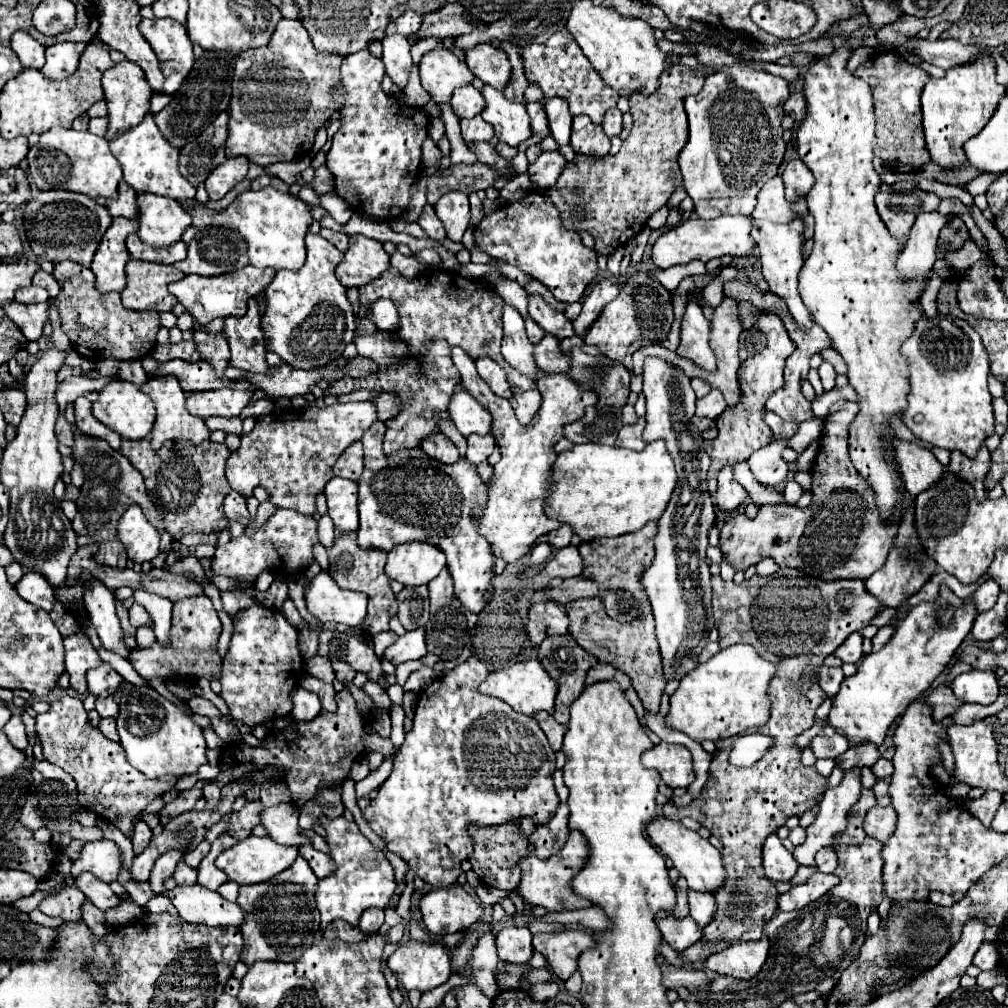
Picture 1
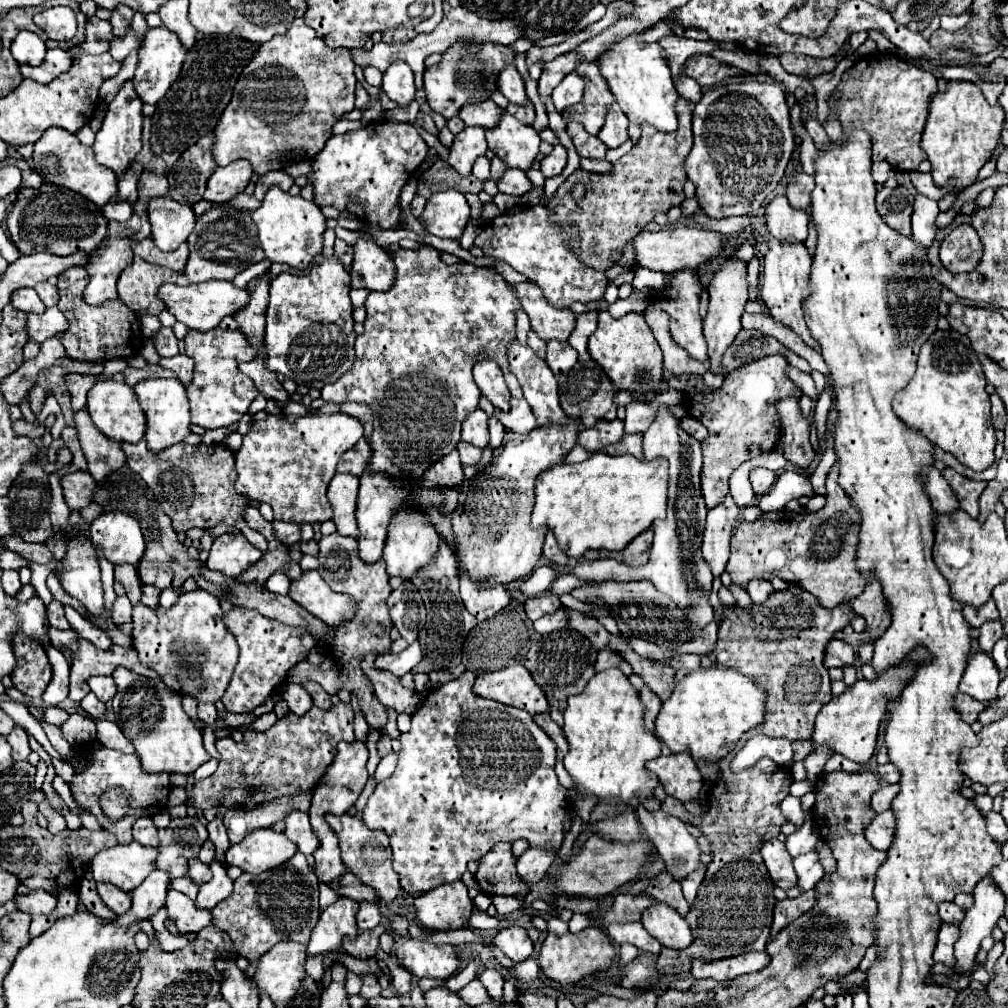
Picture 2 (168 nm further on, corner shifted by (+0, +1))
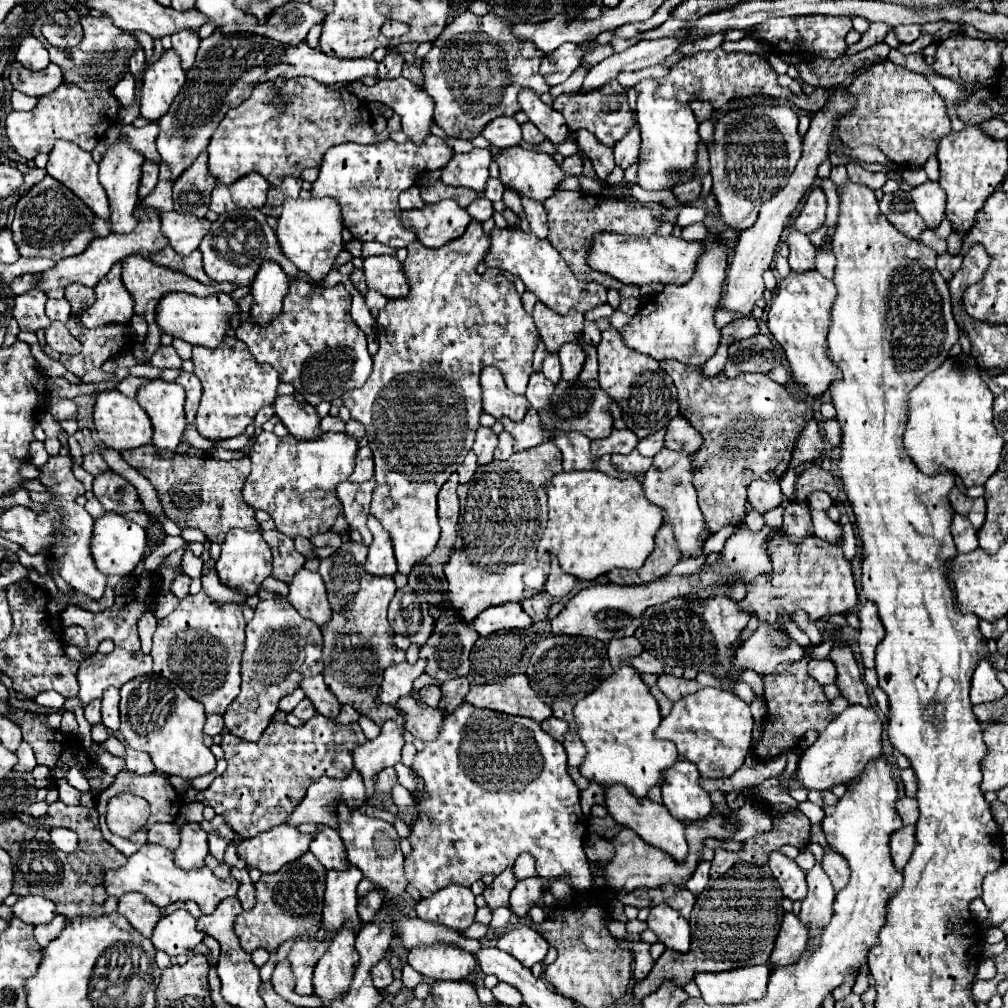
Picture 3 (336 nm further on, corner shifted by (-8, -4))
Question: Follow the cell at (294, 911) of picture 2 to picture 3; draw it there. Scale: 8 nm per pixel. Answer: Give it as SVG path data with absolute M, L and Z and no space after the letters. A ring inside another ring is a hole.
M306 852L302 858L282 866L282 870L274 874L262 874L256 882L256 906L236 918L236 934L244 952L252 954L260 946L270 952L290 938L314 938L322 926L320 910L324 908L324 882L326 870L312 852Z

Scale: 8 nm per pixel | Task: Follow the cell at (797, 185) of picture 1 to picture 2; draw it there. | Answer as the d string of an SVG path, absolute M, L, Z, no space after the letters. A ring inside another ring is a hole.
M794 173L794 177L786 185L786 197L792 207L796 209L808 209L810 205L810 193L814 189L814 177L808 173Z

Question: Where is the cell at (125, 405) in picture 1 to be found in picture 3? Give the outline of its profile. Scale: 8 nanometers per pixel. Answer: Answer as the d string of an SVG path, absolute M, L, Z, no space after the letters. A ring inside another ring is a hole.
M118 390L102 392L96 398L94 426L96 426L98 438L102 440L102 444L112 448L112 450L118 450L118 452L144 446L144 444L148 444L152 440L152 426L150 426L148 414L140 408L140 404L134 398L126 398Z

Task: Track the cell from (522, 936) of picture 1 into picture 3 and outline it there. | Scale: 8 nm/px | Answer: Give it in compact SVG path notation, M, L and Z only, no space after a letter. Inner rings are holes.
M520 926L504 934L498 940L496 948L512 954L526 968L532 968L534 964L542 962L548 954L548 942L540 934L536 934L530 926Z

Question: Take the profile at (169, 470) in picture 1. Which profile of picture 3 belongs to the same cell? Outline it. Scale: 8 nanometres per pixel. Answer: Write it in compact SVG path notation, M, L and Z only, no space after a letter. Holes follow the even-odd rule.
M146 444L134 450L126 450L122 458L152 482L162 502L164 514L180 528L198 528L210 542L218 544L224 542L226 532L232 528L244 528L250 532L260 528L254 518L254 510L242 498L242 488L250 474L248 456L228 462L186 454L162 458L152 444Z

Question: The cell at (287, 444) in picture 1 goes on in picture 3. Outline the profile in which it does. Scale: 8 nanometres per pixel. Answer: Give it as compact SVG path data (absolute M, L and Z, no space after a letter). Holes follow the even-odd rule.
M262 432L256 436L252 446L252 472L244 484L244 500L254 510L268 512L276 524L276 530L286 536L312 538L316 534L324 534L334 526L338 514L342 512L342 504L336 496L336 486L350 478L354 470L356 450L356 440L344 432L326 432L316 440L298 440L292 434L278 438L274 432Z

